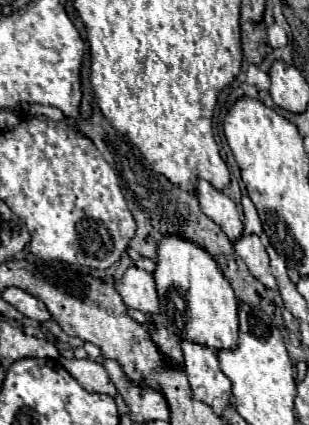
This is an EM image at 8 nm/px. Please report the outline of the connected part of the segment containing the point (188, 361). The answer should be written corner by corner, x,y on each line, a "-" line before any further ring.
181,341
185,357
185,373
193,389
193,397
211,405
213,399
221,397
225,403
231,401
231,381
219,367
217,353
205,345
193,341

